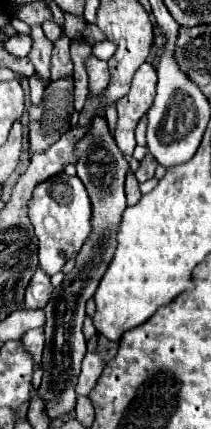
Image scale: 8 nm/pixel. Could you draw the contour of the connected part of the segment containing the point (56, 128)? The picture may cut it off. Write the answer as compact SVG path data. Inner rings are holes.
M60 79L46 87L44 97L38 105L28 105L30 123L28 123L28 139L30 139L30 155L46 151L52 143L60 139L70 129L74 81Z

